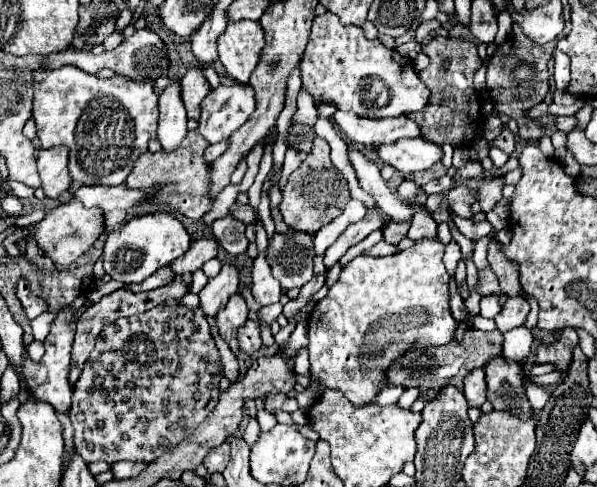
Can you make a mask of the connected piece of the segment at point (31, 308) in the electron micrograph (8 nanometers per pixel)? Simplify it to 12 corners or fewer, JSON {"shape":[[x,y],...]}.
{"shape":[[19,279],[17,299],[29,319],[47,311],[43,299],[37,299],[27,281]]}

